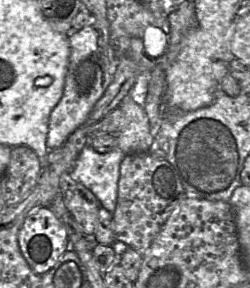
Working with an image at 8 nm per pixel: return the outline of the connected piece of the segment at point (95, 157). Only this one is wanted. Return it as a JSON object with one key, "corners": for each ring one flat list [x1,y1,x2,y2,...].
{"corners":[[86,144,69,171,72,179,87,187,96,196,100,205,110,213,114,212,117,205,120,165,125,155,119,147,108,153,98,153]]}

